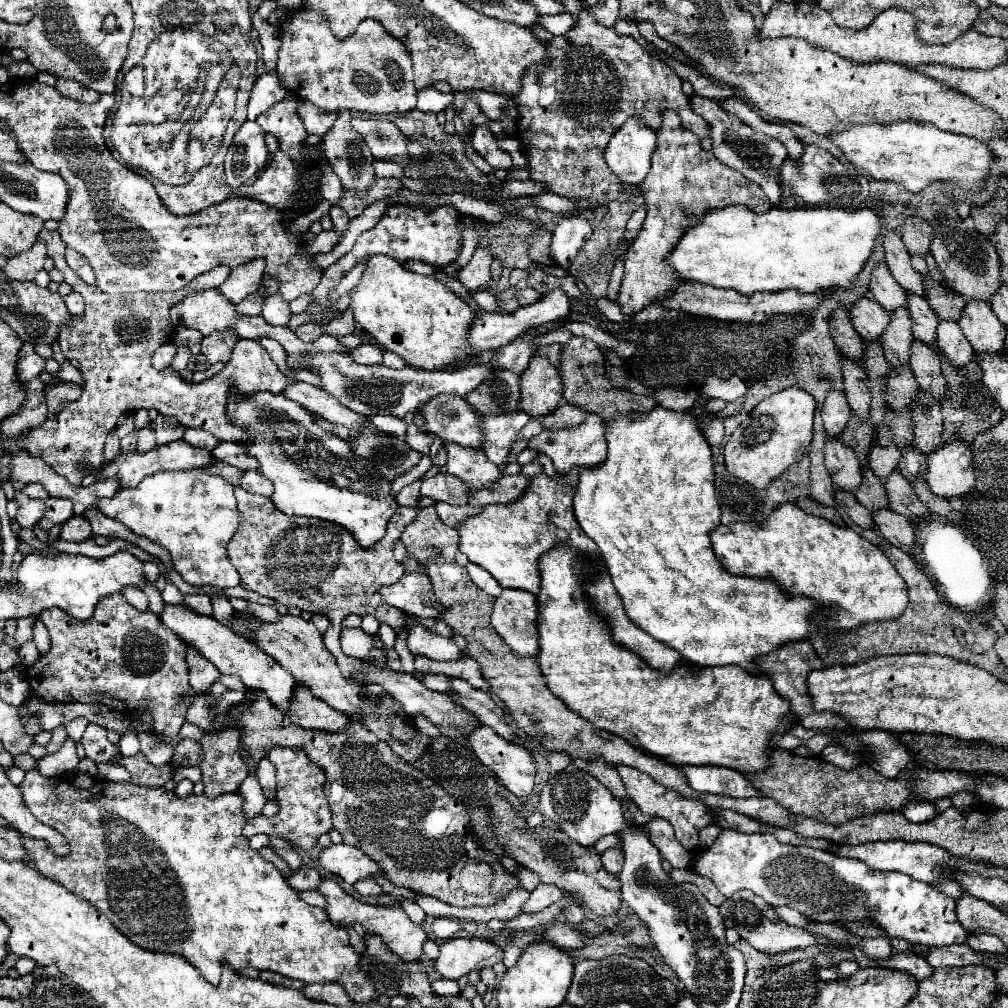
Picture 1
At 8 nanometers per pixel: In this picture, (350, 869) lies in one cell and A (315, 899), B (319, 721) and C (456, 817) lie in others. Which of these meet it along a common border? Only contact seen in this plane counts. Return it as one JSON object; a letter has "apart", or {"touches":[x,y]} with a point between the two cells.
{"A":"apart","B":"apart","C":{"touches":[366,854]}}

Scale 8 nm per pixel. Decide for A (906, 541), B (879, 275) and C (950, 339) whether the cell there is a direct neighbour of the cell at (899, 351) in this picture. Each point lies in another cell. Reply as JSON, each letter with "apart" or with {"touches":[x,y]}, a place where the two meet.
{"A":"apart","B":{"touches":[898,308]},"C":"apart"}

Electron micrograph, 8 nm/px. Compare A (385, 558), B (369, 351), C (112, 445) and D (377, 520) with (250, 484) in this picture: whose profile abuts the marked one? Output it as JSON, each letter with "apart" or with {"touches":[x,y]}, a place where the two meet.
{"A":{"touches":[253,493]},"B":"apart","C":"apart","D":{"touches":[268,480]}}

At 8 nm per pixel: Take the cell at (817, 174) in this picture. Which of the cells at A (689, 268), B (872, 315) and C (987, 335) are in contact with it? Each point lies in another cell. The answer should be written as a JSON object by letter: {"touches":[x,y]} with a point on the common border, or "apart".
{"A":{"touches":[826,205]},"B":"apart","C":"apart"}

